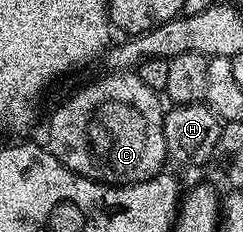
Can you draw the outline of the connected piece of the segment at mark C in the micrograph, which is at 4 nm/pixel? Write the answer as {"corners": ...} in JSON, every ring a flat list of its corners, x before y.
{"corners":[[113,70,108,73,110,76,101,76,98,80,90,82,86,88,81,88,74,94,70,100,65,100,53,112,53,117,49,120,49,141,47,147,55,158,59,158,59,162,63,162,63,166,67,166,77,176,85,176,89,180,98,180,100,184,110,186,120,186,123,184,138,184,144,180,150,180,151,177,162,171,167,164,167,142,163,136,163,122,165,121,166,109,161,108,162,97,152,88,147,86,147,82,139,79,136,71,133,70]]}

